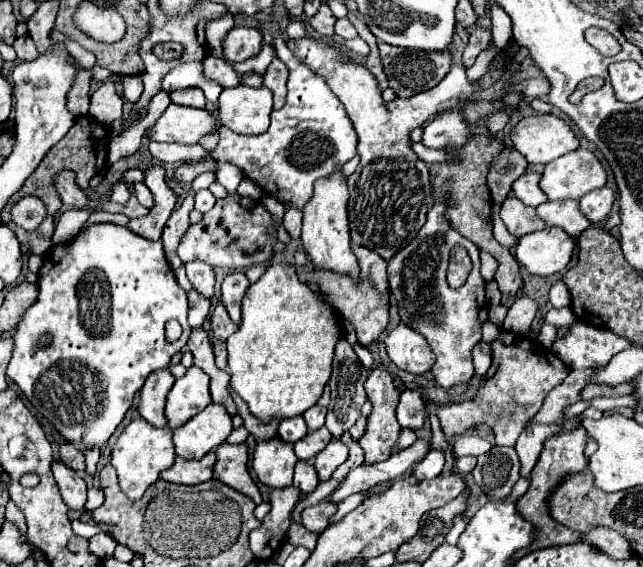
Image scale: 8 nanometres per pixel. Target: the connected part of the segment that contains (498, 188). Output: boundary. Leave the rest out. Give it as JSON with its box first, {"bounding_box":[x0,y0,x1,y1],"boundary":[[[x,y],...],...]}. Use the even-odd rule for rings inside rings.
{"bounding_box":[489,147,527,205],"boundary":[[[505,147],[501,155],[493,159],[493,165],[489,171],[489,189],[491,189],[493,201],[501,205],[509,197],[513,181],[517,181],[517,177],[521,177],[525,171],[527,171],[525,157],[517,149]]]}

